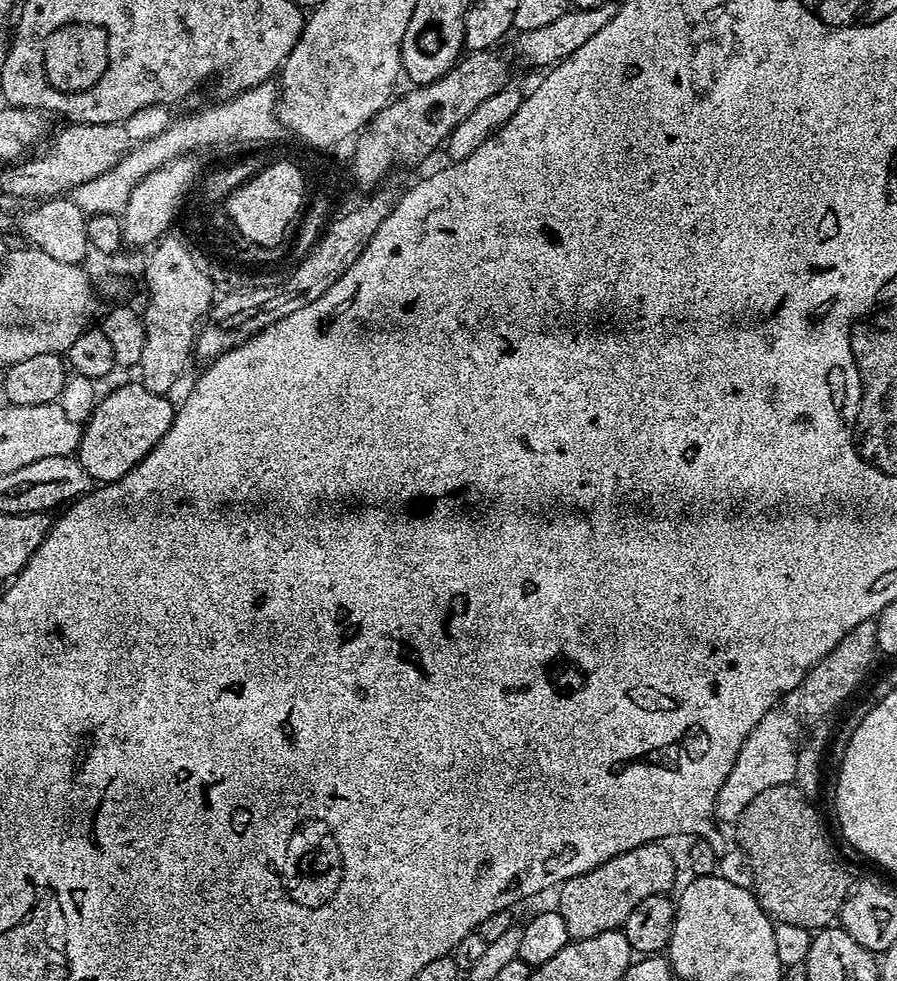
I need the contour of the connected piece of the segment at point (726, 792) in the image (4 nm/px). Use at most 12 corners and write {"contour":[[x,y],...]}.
{"contour":[[785,698],[748,732],[716,799],[734,822],[763,790],[795,781],[800,720]]}

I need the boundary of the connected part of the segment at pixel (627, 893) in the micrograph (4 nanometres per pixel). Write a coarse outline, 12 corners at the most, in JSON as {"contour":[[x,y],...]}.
{"contour":[[663,843],[618,854],[559,885],[569,941],[623,929],[671,893]]}

